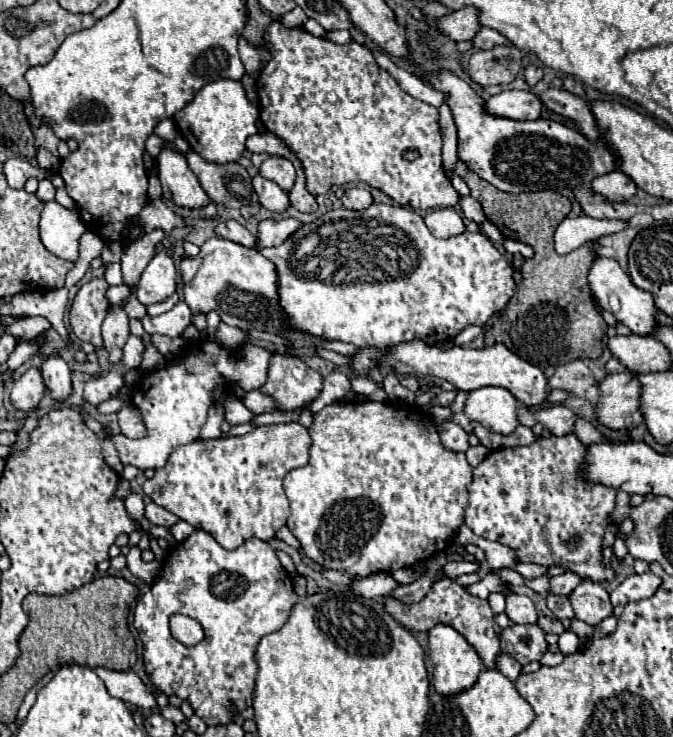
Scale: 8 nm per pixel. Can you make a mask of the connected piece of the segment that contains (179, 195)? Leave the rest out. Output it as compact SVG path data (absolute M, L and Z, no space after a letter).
M164 146L158 156L158 178L164 198L182 208L204 208L210 200L188 168L186 158L172 146Z

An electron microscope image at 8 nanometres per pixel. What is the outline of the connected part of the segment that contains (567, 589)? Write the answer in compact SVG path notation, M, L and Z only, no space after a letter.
M566 572L566 574L560 574L560 576L554 576L552 578L552 586L550 586L550 592L554 594L570 594L584 578L582 576L576 576L576 572Z

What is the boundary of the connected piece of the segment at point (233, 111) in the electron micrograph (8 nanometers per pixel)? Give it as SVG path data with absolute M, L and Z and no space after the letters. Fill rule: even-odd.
M216 80L206 84L188 106L176 112L172 120L176 122L180 136L190 142L194 152L218 164L238 162L244 152L246 138L258 132L258 108L248 102L246 92L238 80Z

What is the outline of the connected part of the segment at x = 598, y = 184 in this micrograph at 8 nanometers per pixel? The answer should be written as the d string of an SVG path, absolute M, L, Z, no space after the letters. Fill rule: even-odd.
M620 170L598 176L596 180L592 180L590 188L610 202L624 202L636 194L636 184Z

